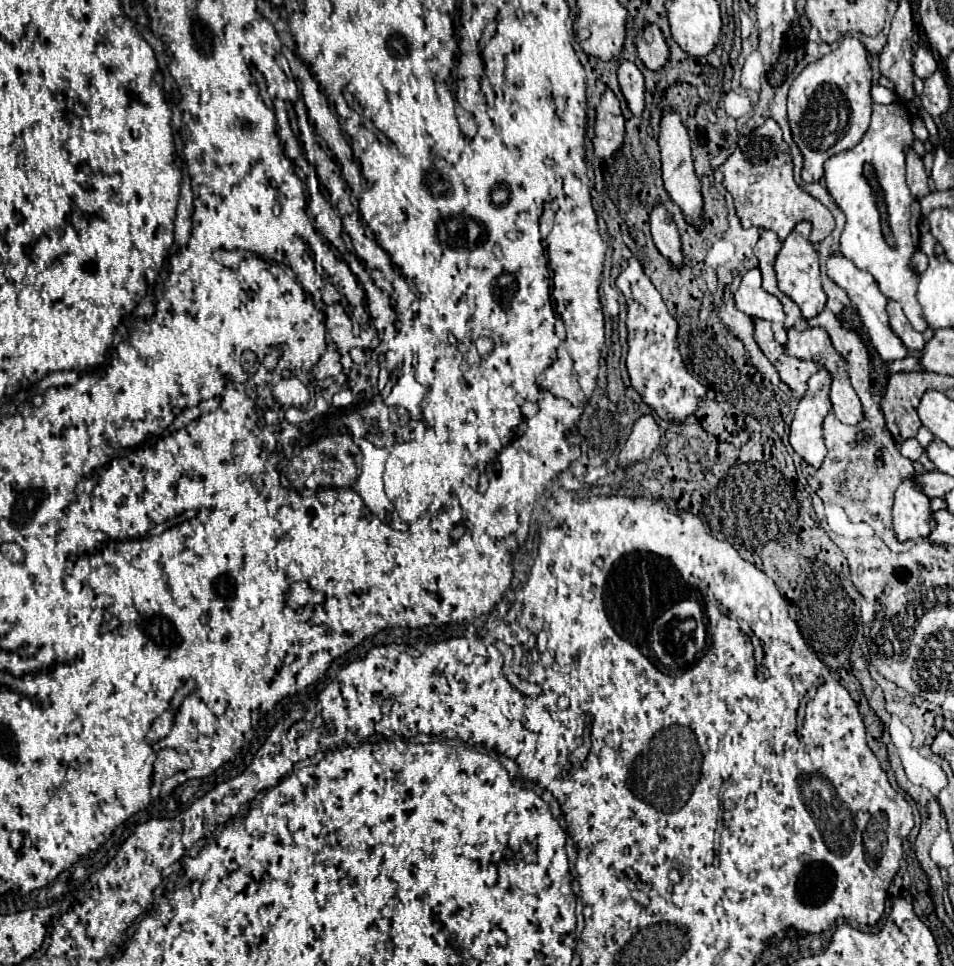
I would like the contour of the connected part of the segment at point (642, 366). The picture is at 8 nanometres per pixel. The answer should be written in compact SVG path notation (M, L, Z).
M630 258L628 266L616 278L616 286L626 298L626 326L628 326L628 356L626 368L632 380L632 388L644 398L644 402L656 410L660 418L684 420L696 410L698 398L706 394L706 388L694 380L676 350L678 324L670 316L660 292L644 274L640 260Z

